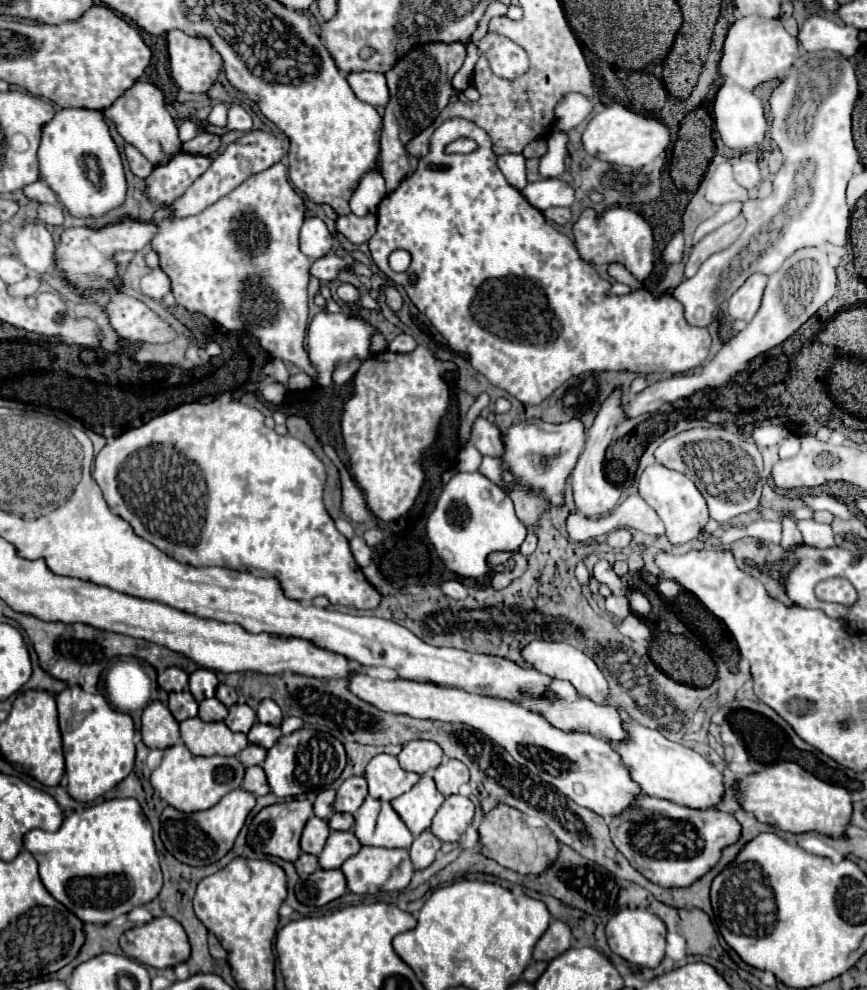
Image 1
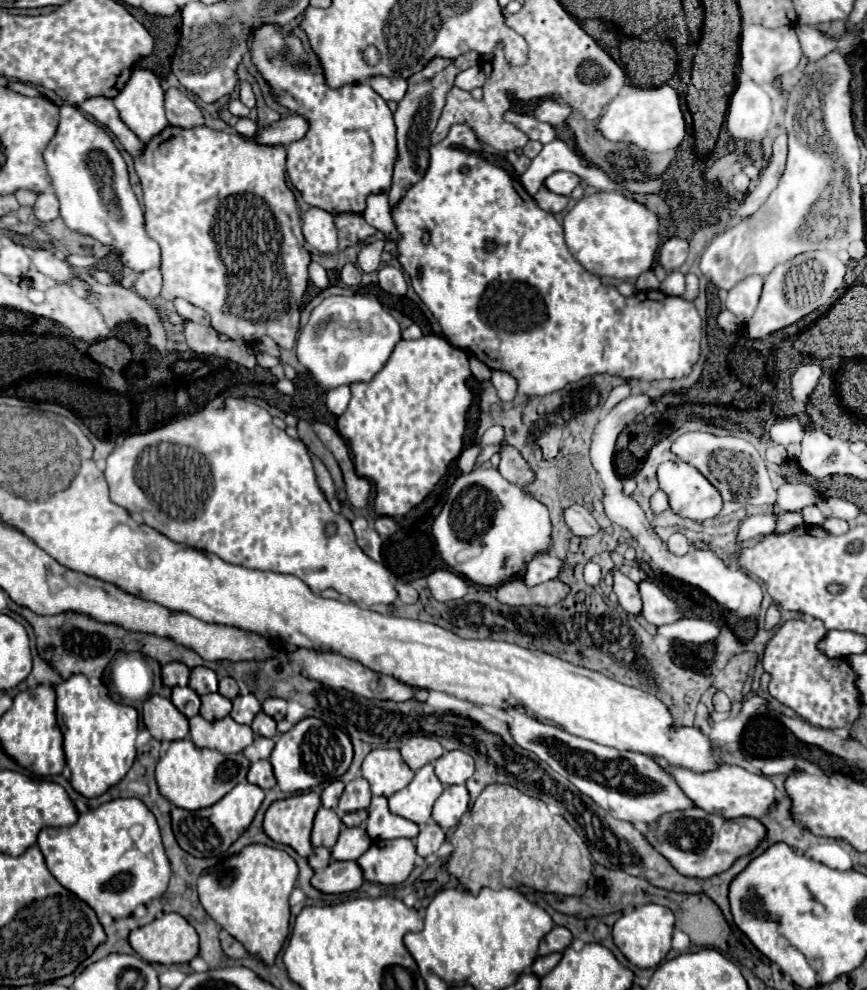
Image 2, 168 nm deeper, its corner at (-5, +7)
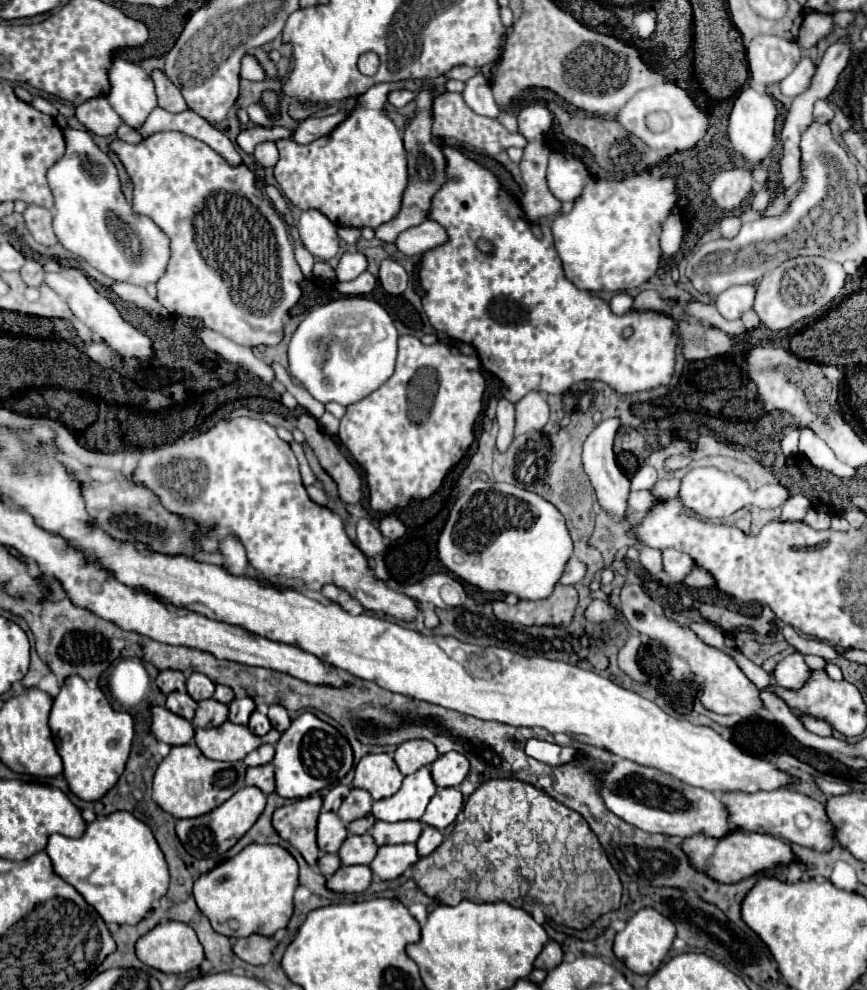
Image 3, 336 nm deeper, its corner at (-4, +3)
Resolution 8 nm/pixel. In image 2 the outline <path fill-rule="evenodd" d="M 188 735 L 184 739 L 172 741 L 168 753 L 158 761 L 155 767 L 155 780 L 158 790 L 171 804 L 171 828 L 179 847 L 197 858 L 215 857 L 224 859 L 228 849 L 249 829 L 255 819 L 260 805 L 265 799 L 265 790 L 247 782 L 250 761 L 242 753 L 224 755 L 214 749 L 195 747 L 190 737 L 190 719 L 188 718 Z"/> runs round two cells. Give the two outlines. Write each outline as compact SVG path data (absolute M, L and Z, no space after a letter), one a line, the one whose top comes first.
M186 717L186 719L188 719L188 735L184 739L172 741L168 753L155 767L155 780L160 794L173 806L196 811L214 805L238 783L247 782L250 761L242 753L224 755L214 749L195 747L190 737L192 718Z
M250 782L238 783L232 791L224 795L220 801L205 807L205 809L182 809L172 806L171 828L179 847L197 858L215 857L224 859L228 849L237 841L246 830L249 829L255 819L260 805L264 802L265 790Z

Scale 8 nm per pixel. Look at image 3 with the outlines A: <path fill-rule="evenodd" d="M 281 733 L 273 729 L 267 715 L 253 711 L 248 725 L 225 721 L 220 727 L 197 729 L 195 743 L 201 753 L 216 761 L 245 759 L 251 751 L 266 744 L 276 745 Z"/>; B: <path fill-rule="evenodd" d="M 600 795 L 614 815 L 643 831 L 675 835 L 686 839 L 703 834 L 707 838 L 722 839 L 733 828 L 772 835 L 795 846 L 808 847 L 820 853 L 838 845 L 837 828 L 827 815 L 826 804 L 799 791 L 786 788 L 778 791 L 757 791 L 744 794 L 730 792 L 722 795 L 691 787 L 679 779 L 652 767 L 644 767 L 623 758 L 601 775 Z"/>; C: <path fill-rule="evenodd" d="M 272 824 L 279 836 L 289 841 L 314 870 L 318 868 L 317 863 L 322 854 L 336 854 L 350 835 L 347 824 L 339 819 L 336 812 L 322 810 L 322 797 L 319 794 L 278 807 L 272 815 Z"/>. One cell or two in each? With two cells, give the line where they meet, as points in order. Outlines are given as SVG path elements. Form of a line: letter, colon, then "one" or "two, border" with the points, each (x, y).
A: two, border (247, 726), (253, 733), (258, 735), (265, 734), (272, 728)
B: two, border (720, 795), (720, 801), (728, 811), (729, 823), (733, 827)
C: two, border (321, 809), (316, 824), (316, 842), (321, 854)

